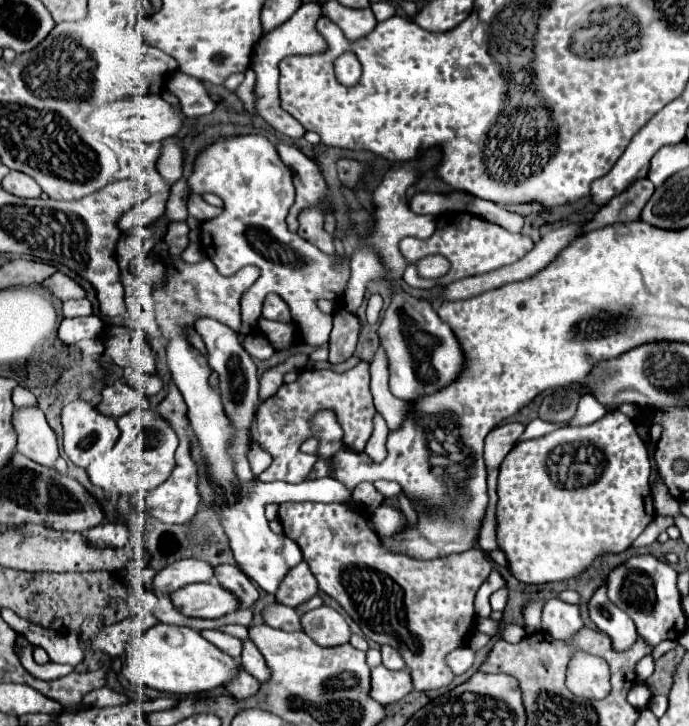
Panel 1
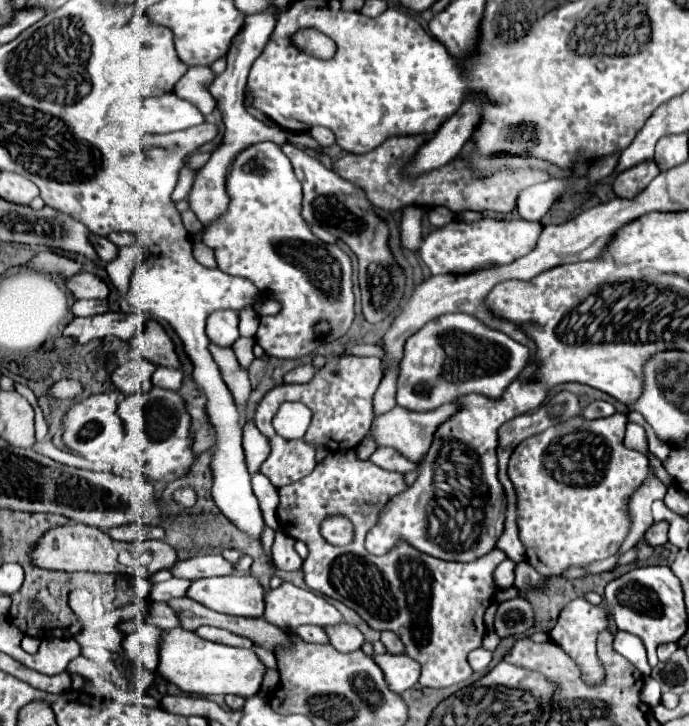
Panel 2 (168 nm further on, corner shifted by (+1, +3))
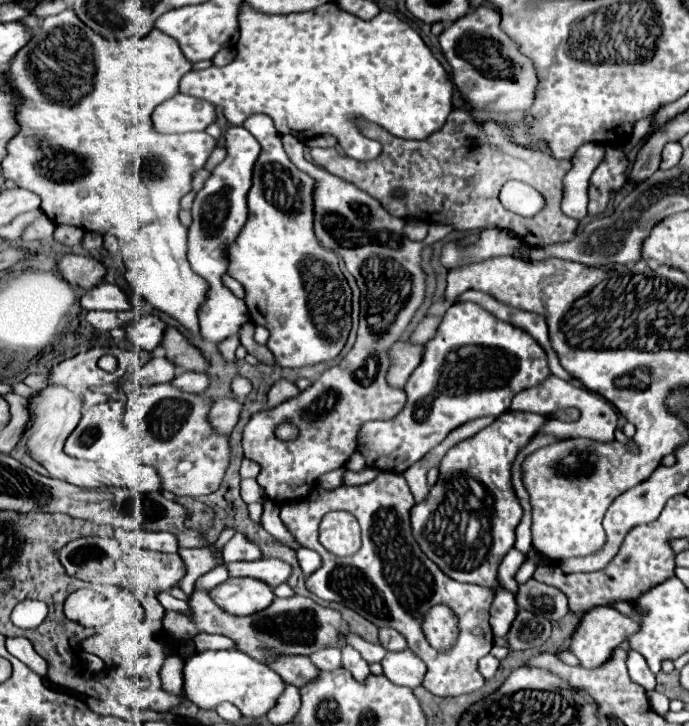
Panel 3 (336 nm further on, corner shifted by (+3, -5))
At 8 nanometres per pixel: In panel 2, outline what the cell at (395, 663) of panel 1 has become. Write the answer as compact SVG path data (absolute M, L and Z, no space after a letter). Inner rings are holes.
M382 632L380 640L384 642L388 652L392 652L392 654L402 654L404 652L404 644L402 644L402 640L398 640L398 636L394 632Z

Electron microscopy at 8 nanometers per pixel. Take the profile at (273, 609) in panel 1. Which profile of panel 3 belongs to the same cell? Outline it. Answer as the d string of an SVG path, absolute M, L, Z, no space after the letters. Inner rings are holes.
M328 646L324 650L318 650L310 656L312 664L316 668L322 668L322 670L332 670L332 668L340 668L342 662L340 662L340 648L336 646Z

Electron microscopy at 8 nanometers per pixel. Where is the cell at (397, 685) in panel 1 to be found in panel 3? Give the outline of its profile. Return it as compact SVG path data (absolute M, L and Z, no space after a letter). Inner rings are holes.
M410 650L388 652L382 660L382 668L384 668L384 676L390 682L412 688L412 690L422 684L422 678L426 674L424 662Z

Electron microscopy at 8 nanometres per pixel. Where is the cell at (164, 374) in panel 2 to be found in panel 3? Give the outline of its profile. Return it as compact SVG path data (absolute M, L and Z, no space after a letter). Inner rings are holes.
M182 372L170 384L176 386L178 390L182 390L182 392L200 394L208 386L208 376L204 372Z

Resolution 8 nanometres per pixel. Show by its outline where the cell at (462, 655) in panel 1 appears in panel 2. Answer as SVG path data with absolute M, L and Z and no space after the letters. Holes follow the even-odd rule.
M478 648L478 650L474 650L474 652L468 656L468 662L470 662L470 666L472 666L474 672L486 670L486 666L490 664L490 660L492 660L492 652L486 650L486 648Z

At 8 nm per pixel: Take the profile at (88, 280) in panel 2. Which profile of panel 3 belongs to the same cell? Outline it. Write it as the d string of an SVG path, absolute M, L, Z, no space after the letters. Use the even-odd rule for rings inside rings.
M100 282L94 288L90 288L82 300L80 300L84 310L132 310L132 304L124 296L124 292L108 282Z

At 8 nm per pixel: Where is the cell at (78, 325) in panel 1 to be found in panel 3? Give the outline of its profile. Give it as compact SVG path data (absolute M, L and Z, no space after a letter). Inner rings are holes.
M134 316L134 320L124 328L126 338L134 344L136 350L148 350L152 352L164 334L166 324L158 316Z

